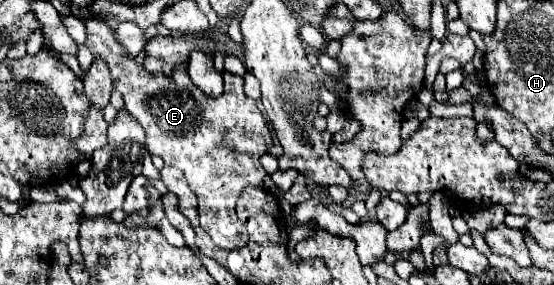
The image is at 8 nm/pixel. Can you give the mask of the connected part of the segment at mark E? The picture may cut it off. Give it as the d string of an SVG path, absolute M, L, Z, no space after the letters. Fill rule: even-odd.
M88 18L88 20L84 20L84 26L86 26L86 34L88 34L86 46L90 48L90 52L94 56L96 54L104 56L104 60L110 66L114 88L120 90L126 100L126 112L130 112L130 116L134 120L138 120L138 124L146 130L148 152L152 156L160 156L166 166L176 166L178 170L182 170L188 180L188 186L196 192L200 226L210 234L214 244L220 248L234 250L234 248L244 246L248 242L248 232L246 232L246 226L238 220L234 206L244 188L248 188L248 186L262 188L268 172L262 168L260 156L266 152L268 144L272 144L272 134L266 124L266 118L262 116L258 104L244 94L244 80L240 76L223 71L224 93L220 98L210 98L210 96L202 94L194 84L182 86L182 82L188 80L184 66L178 66L178 74L174 74L170 78L166 78L166 76L154 78L154 74L144 70L144 66L136 64L136 60L130 58L126 54L126 50L122 50L122 44L118 42L118 38L114 38L114 32L108 26L104 26L104 22L100 22L96 18Z

